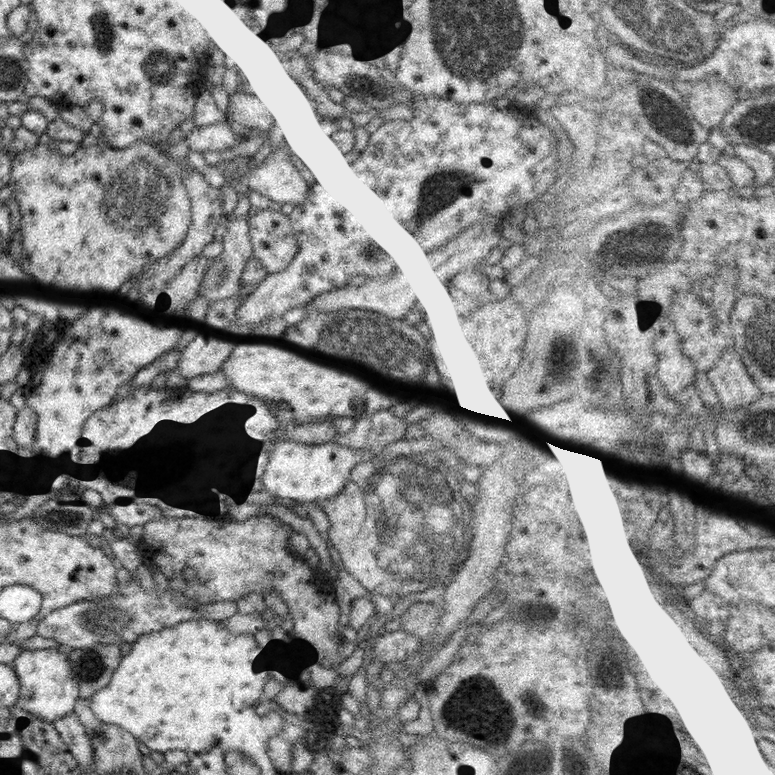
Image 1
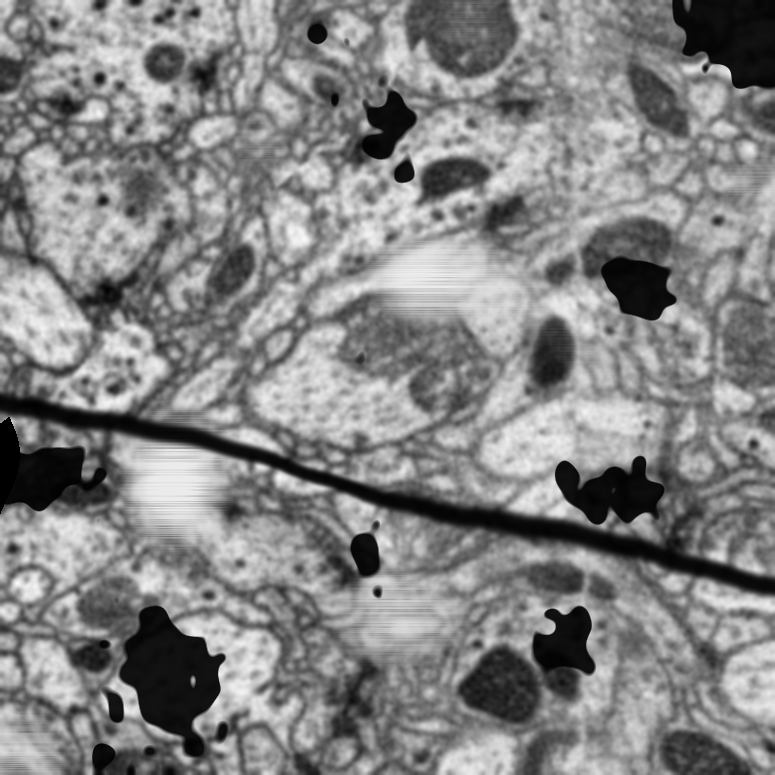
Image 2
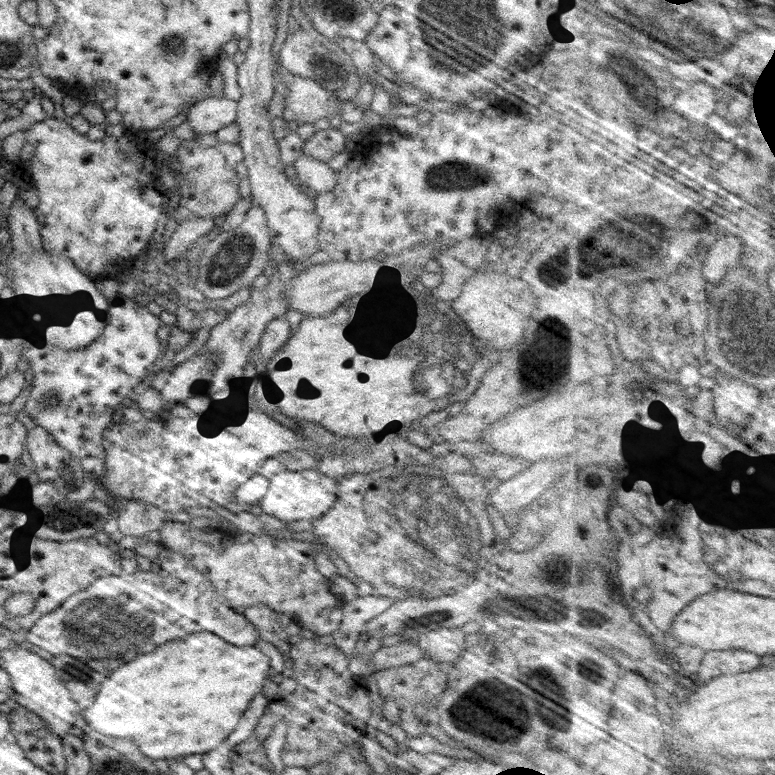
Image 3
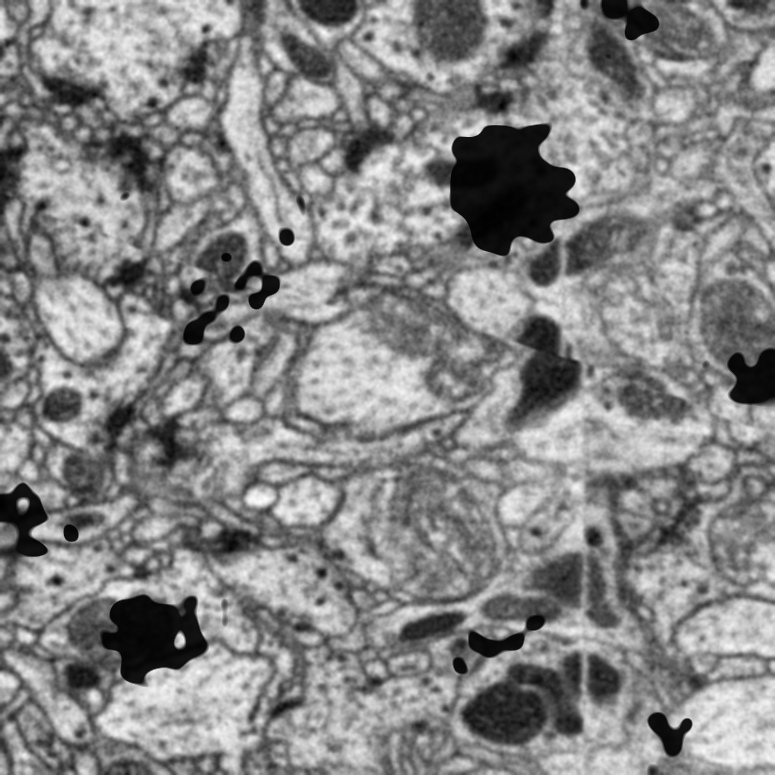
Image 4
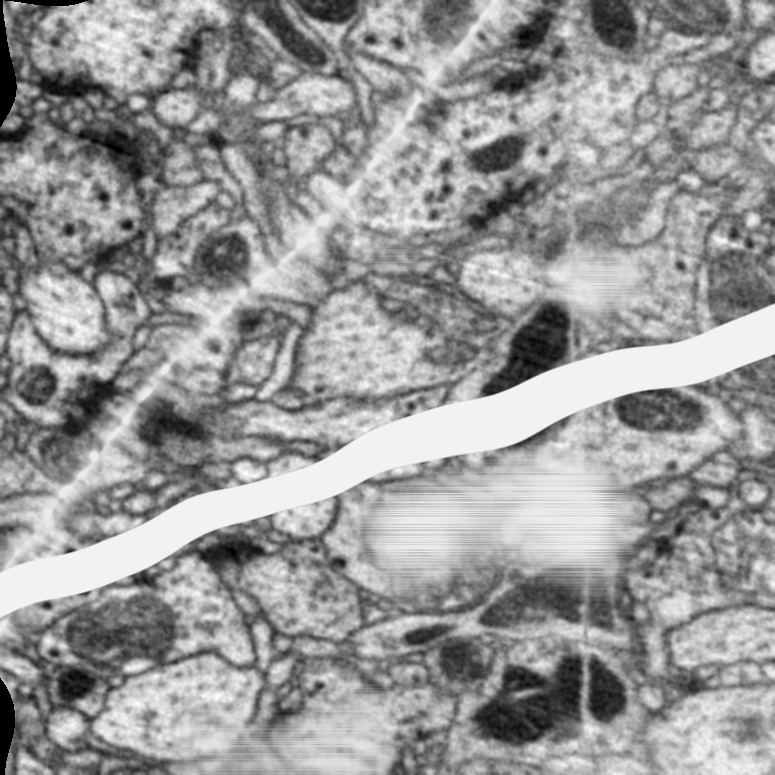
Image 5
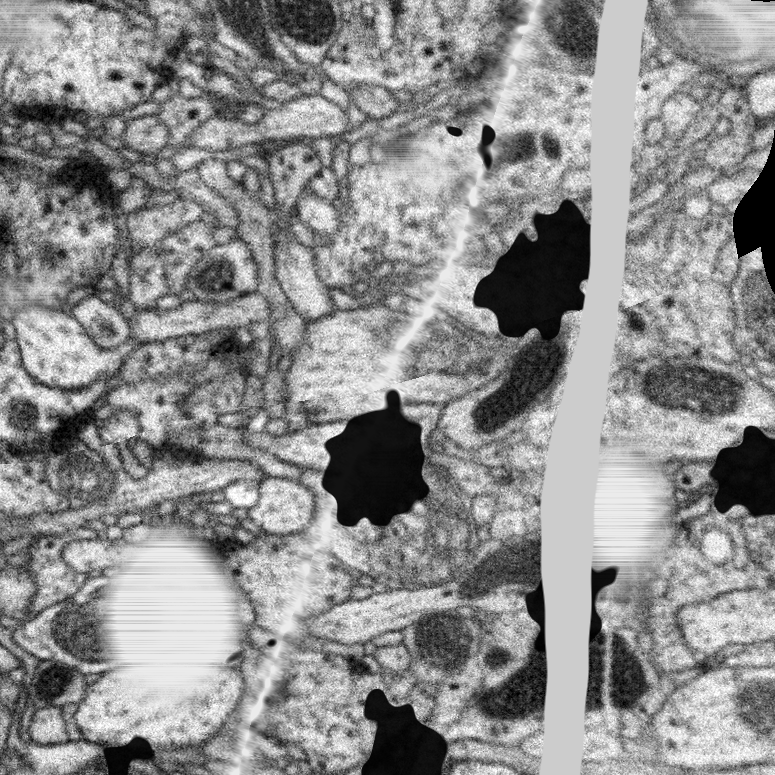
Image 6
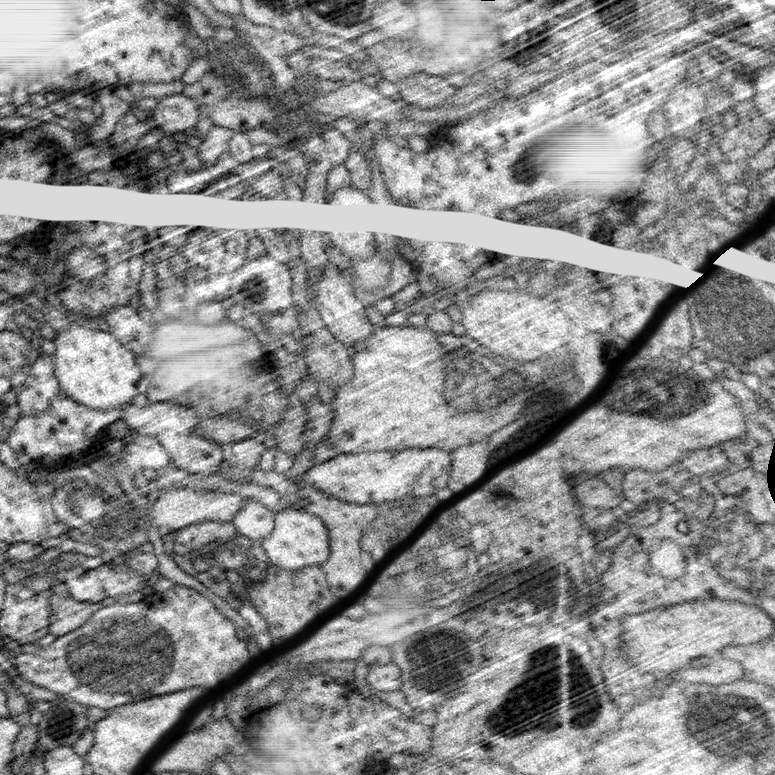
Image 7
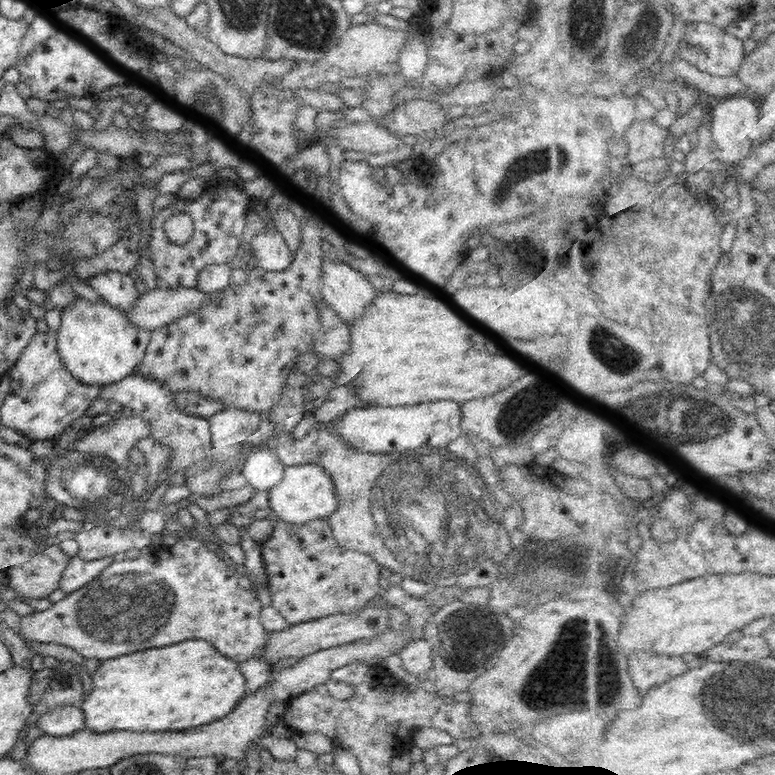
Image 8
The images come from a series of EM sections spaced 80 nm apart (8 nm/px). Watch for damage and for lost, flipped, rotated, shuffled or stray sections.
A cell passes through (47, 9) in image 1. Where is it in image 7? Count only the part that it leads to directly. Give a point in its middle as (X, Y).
(117, 30)

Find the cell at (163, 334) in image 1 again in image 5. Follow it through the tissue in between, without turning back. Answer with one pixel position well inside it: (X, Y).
(38, 375)

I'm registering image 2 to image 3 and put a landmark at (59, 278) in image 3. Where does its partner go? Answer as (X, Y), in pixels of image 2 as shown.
(48, 302)

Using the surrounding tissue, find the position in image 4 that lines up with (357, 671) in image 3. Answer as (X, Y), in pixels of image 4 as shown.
(368, 675)

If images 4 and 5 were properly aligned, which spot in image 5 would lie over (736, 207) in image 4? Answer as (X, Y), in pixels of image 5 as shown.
(744, 181)

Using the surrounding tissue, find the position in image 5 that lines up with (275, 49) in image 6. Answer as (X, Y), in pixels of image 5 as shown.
(289, 28)

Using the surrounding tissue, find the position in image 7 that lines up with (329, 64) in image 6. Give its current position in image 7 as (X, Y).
(364, 46)

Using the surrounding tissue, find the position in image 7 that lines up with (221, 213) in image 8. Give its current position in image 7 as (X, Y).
(222, 249)

